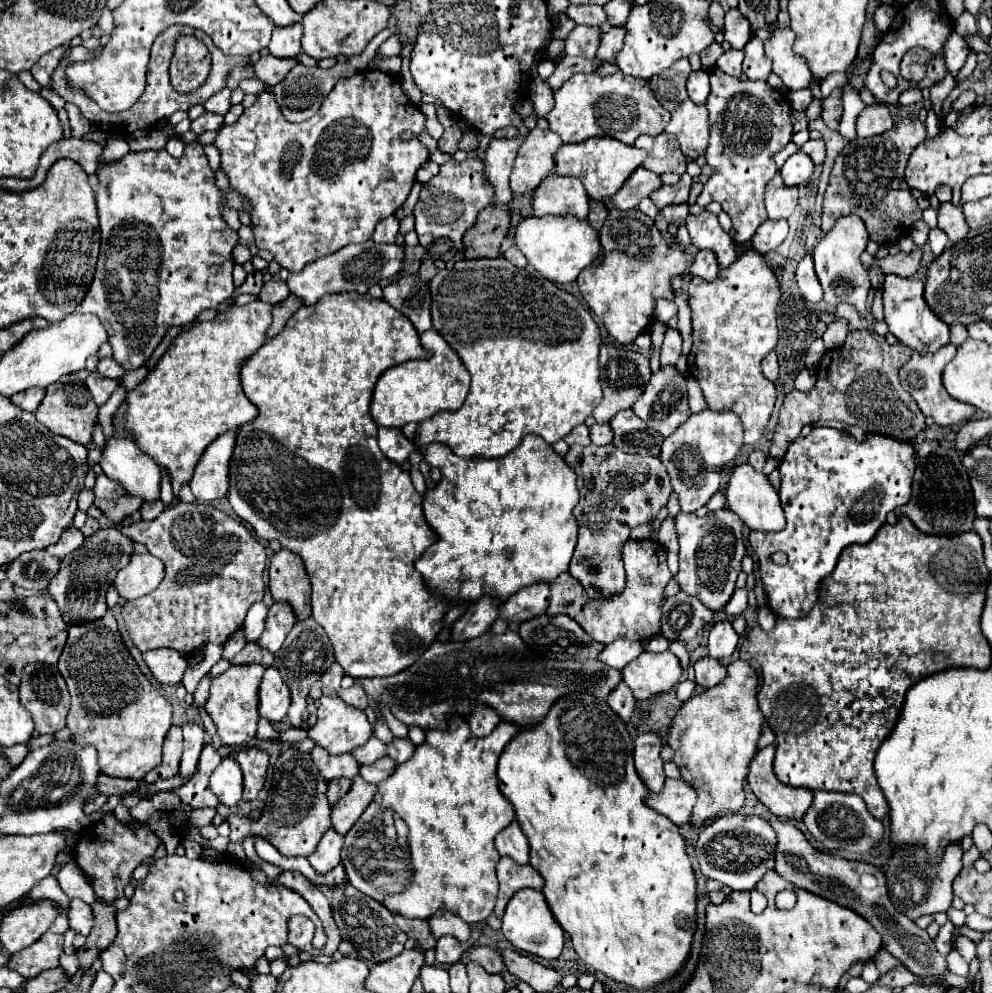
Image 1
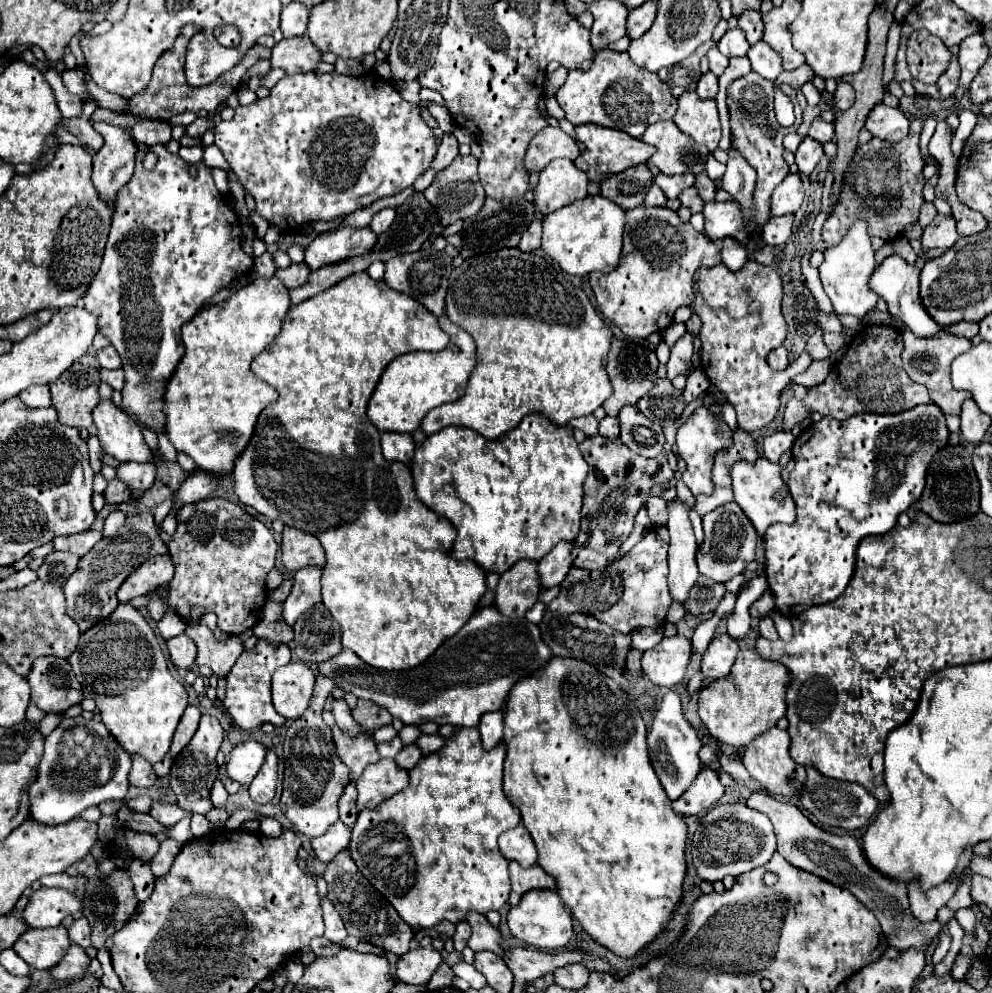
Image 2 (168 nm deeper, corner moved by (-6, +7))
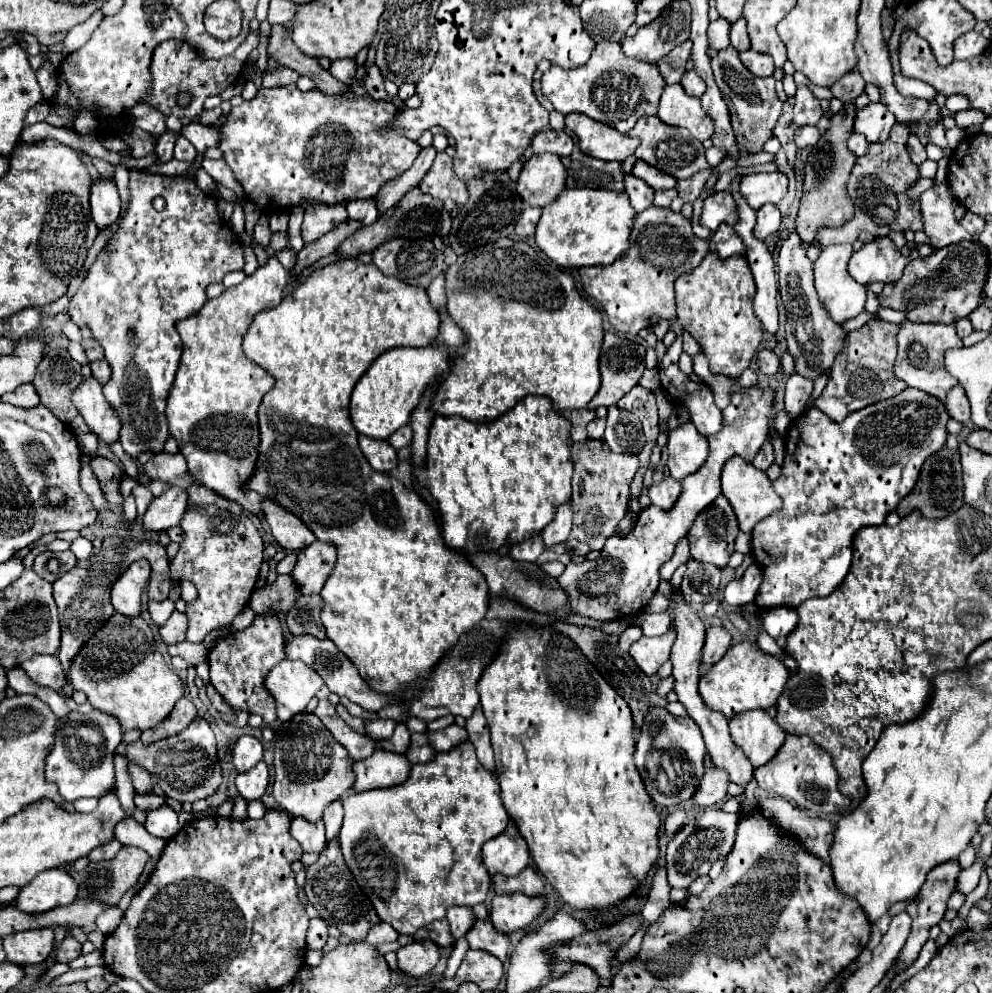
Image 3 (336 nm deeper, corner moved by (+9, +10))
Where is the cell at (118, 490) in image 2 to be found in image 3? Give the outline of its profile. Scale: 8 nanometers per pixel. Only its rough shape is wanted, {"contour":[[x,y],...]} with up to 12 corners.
{"contour":[[107,458],[89,462],[109,504],[121,504],[121,470]]}

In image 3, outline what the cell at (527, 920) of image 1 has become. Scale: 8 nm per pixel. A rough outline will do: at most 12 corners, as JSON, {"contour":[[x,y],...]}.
{"contour":[[523,892],[491,900],[489,920],[499,932],[529,928],[547,908],[545,894]]}

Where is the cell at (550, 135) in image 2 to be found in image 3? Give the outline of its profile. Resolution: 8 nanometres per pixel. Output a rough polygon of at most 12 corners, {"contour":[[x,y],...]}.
{"contour":[[563,130],[539,132],[533,154],[569,156],[573,138]]}

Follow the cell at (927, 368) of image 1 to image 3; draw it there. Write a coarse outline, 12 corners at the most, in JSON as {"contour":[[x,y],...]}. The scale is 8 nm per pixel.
{"contour":[[905,320],[895,376],[945,402],[957,380],[943,354],[961,348],[953,324]]}

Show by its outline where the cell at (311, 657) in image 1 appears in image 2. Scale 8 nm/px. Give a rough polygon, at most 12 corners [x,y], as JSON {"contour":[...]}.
{"contour":[[324,605],[294,623],[290,643],[306,663],[342,649],[340,625]]}

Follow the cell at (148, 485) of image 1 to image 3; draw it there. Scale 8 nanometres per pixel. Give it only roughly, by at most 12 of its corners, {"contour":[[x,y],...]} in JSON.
{"contour":[[95,378],[83,380],[73,404],[105,444],[119,440],[121,422]]}

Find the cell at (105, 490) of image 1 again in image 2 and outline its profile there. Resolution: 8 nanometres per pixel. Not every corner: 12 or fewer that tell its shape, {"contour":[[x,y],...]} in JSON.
{"contour":[[122,463],[118,479],[132,489],[154,485],[156,463]]}

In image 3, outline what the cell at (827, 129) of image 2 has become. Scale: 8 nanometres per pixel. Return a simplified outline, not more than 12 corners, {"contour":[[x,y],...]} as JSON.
{"contour":[[807,86],[795,94],[793,122],[815,126],[823,116]]}

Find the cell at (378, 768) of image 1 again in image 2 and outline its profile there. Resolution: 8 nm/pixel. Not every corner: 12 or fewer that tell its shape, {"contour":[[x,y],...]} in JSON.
{"contour":[[412,743],[400,751],[396,761],[400,767],[416,767],[424,755]]}

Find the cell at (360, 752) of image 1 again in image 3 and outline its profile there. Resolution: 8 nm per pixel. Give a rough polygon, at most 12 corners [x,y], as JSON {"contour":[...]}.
{"contour":[[397,724],[389,740],[379,740],[383,750],[403,754],[409,736],[403,724]]}

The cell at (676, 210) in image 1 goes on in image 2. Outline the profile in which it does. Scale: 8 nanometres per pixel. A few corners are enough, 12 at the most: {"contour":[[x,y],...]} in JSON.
{"contour":[[696,187],[684,189],[680,201],[692,213],[702,211],[704,201]]}

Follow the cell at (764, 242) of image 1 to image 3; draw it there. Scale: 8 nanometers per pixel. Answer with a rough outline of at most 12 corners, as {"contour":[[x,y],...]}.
{"contour":[[773,204],[757,210],[753,234],[765,240],[779,230],[779,210]]}

